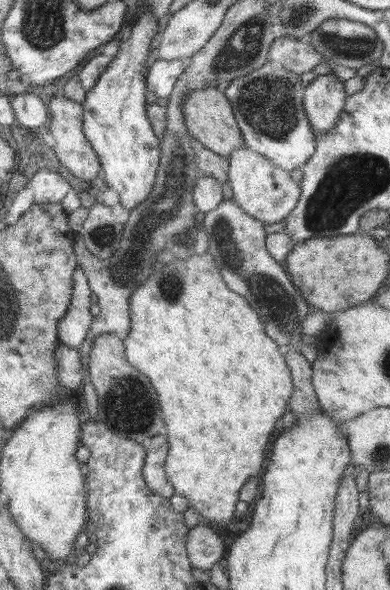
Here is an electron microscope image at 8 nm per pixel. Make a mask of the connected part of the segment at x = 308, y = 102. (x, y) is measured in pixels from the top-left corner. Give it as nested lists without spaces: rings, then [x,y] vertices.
[[[334,74],[317,75],[303,88],[303,108],[316,136],[334,127],[346,96],[344,81]]]

